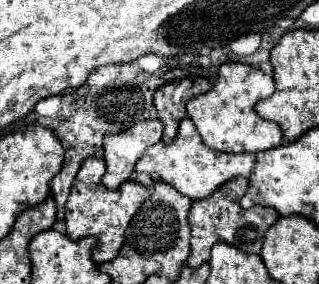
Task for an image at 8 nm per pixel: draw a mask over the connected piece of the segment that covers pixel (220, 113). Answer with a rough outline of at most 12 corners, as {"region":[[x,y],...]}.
{"region":[[224,63],[218,83],[190,99],[204,145],[224,153],[282,143],[254,105],[274,79]]}

